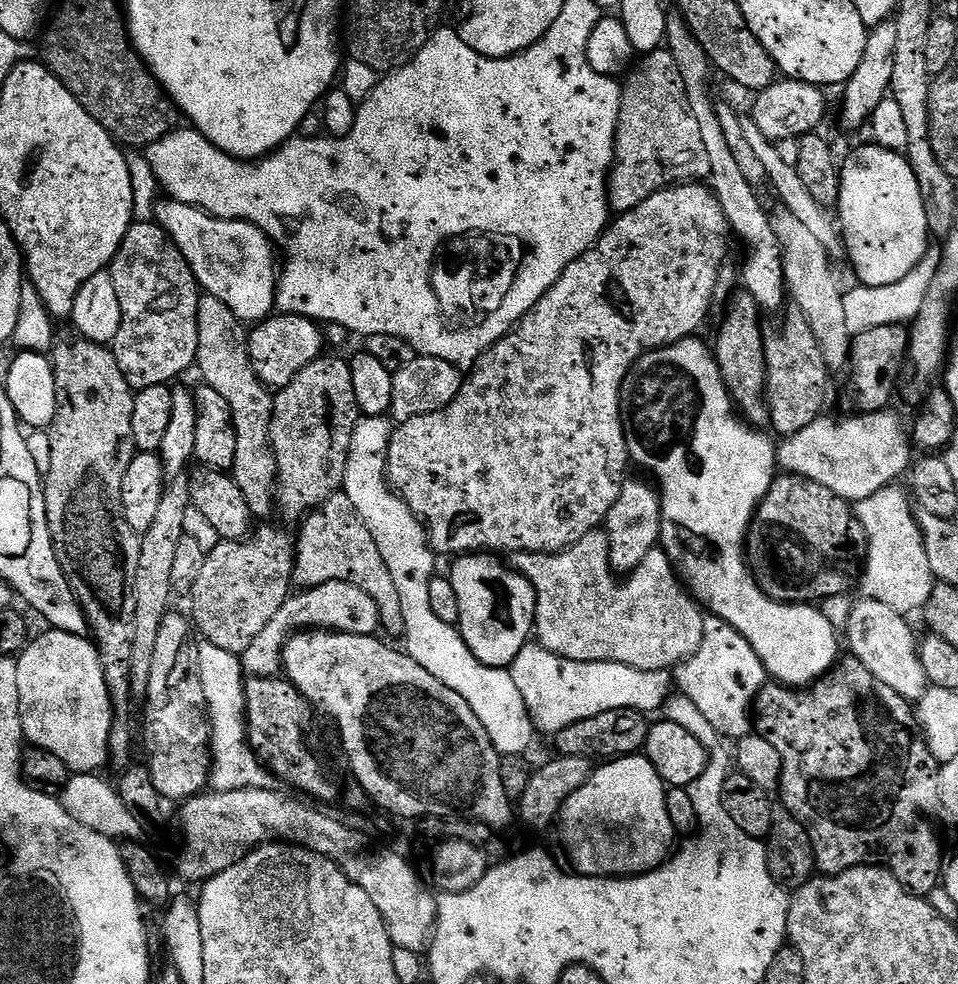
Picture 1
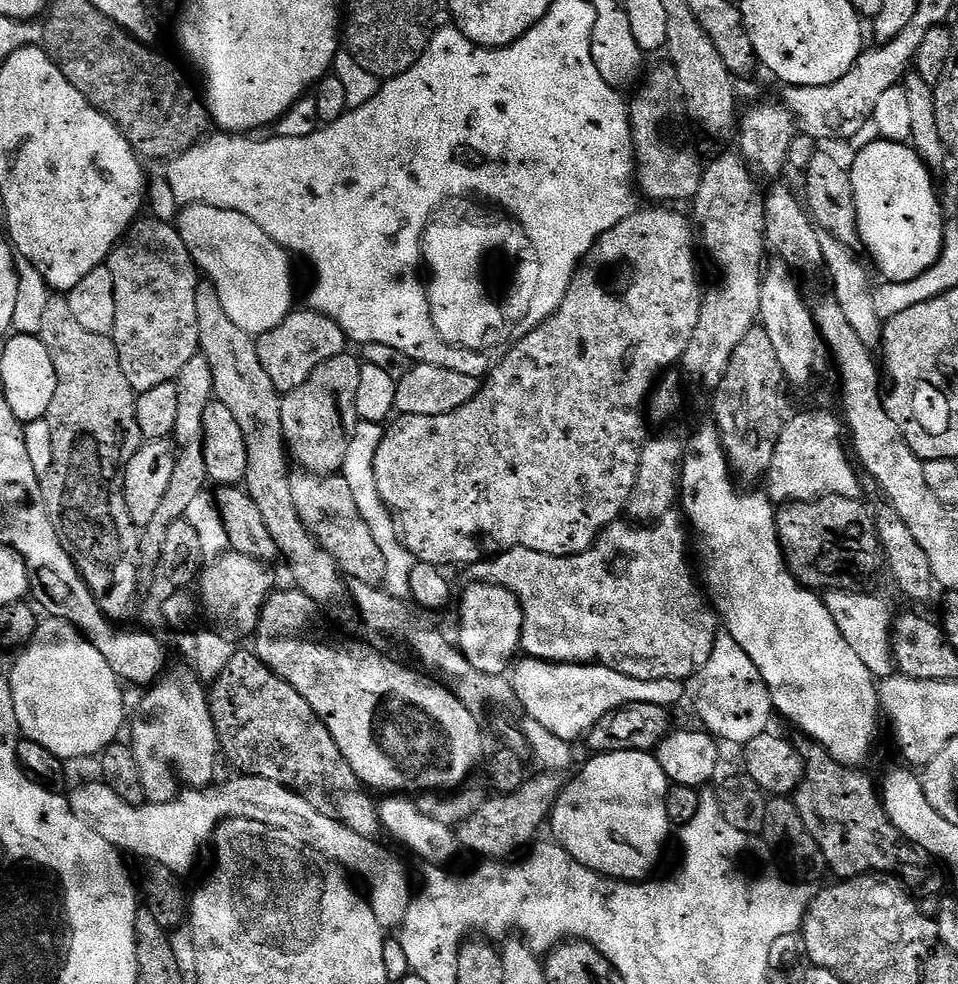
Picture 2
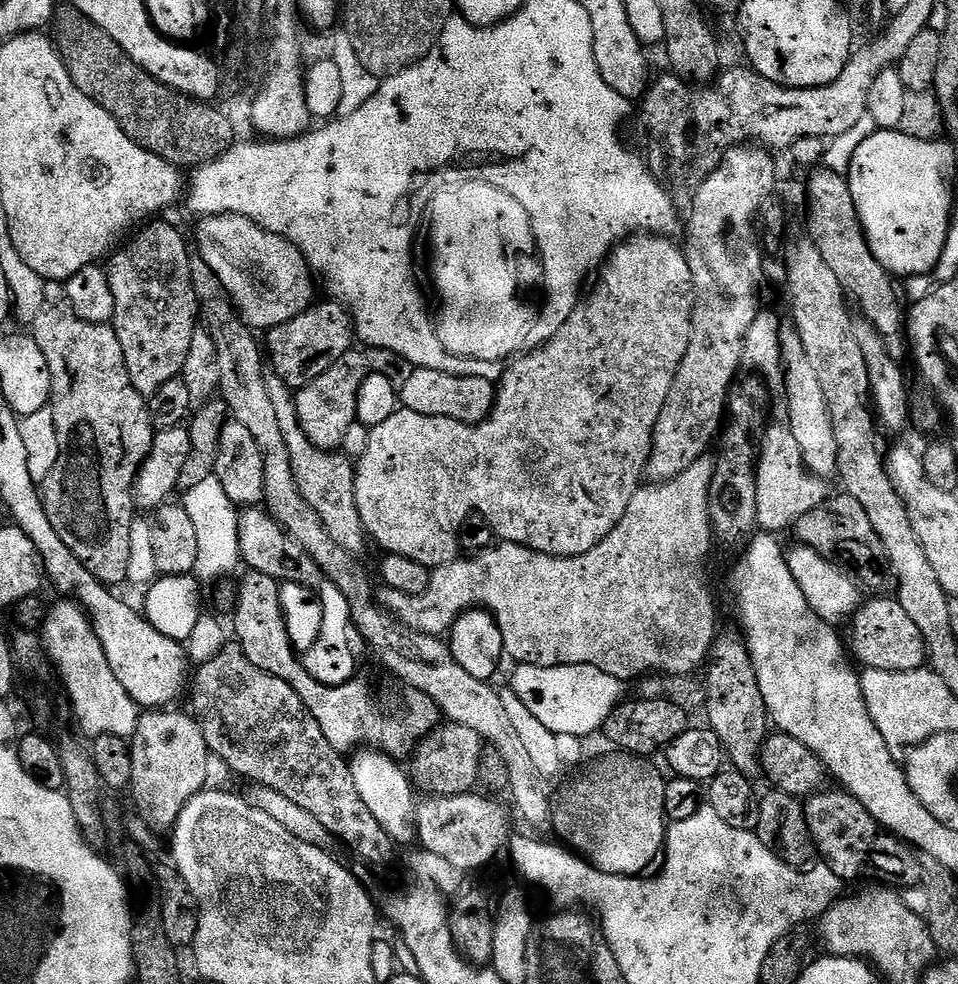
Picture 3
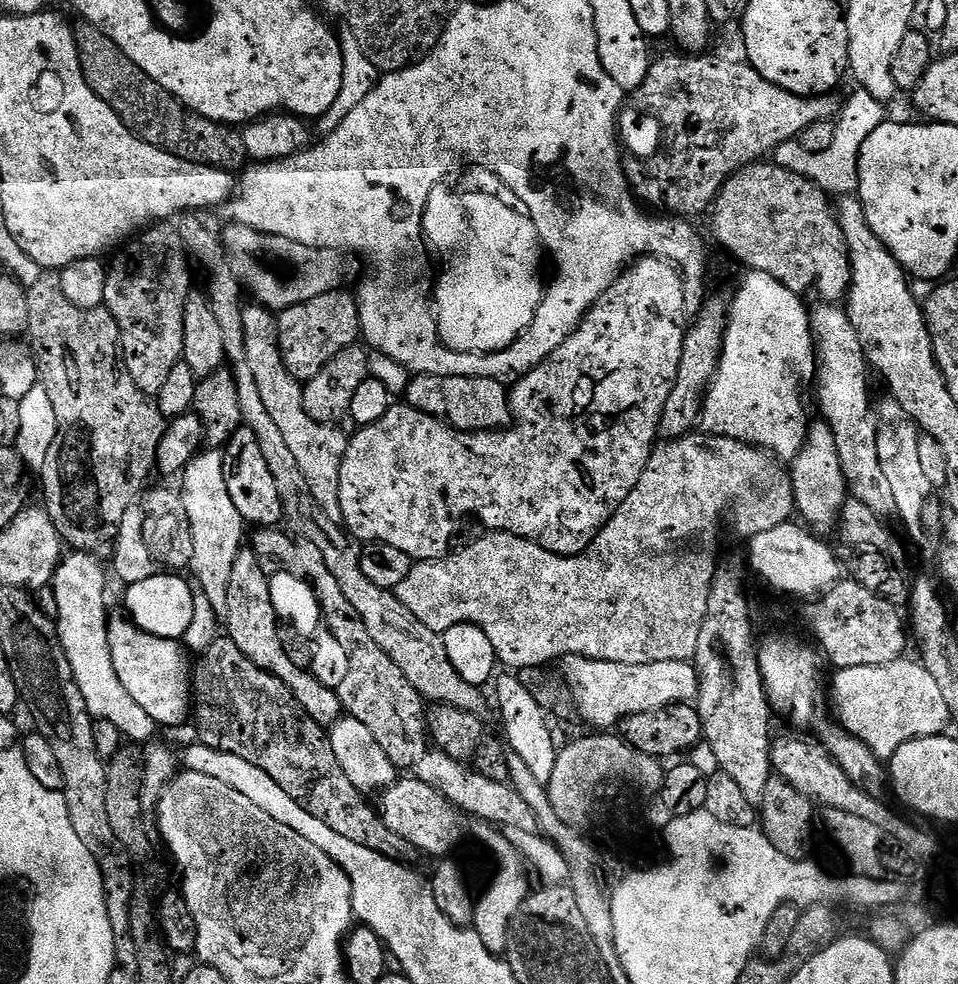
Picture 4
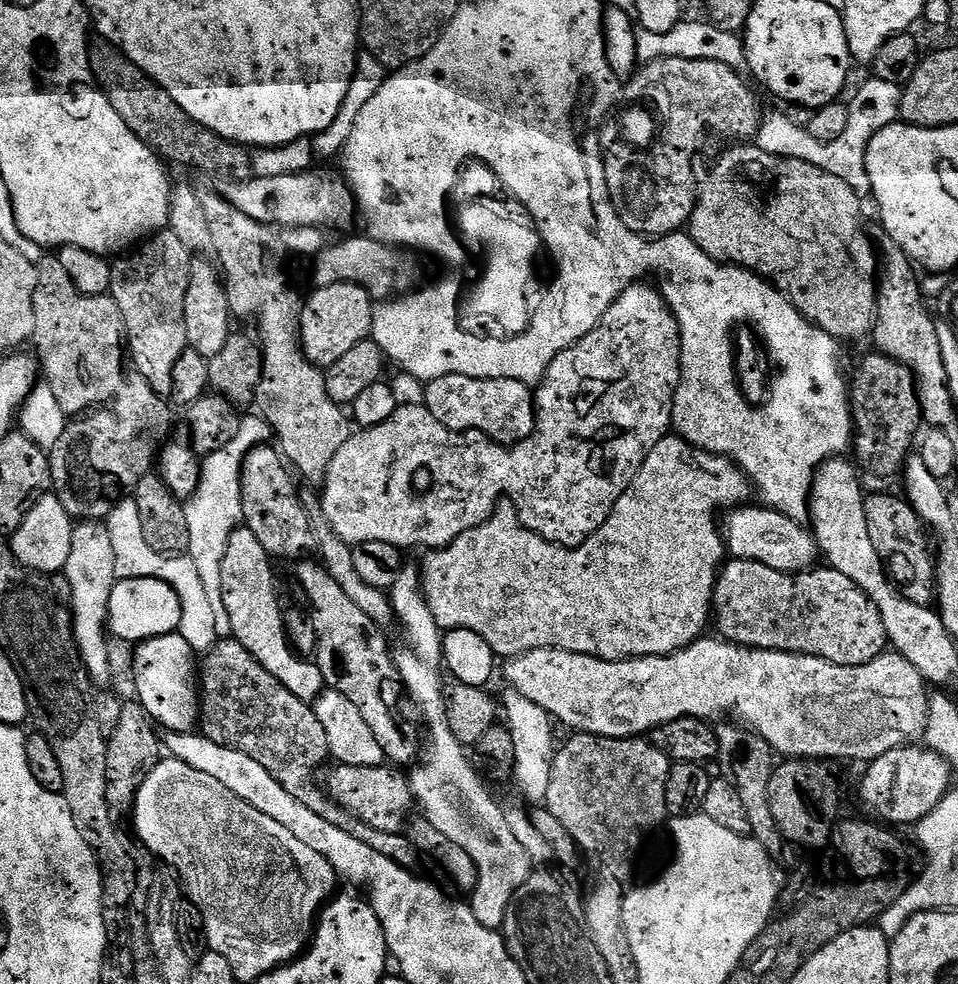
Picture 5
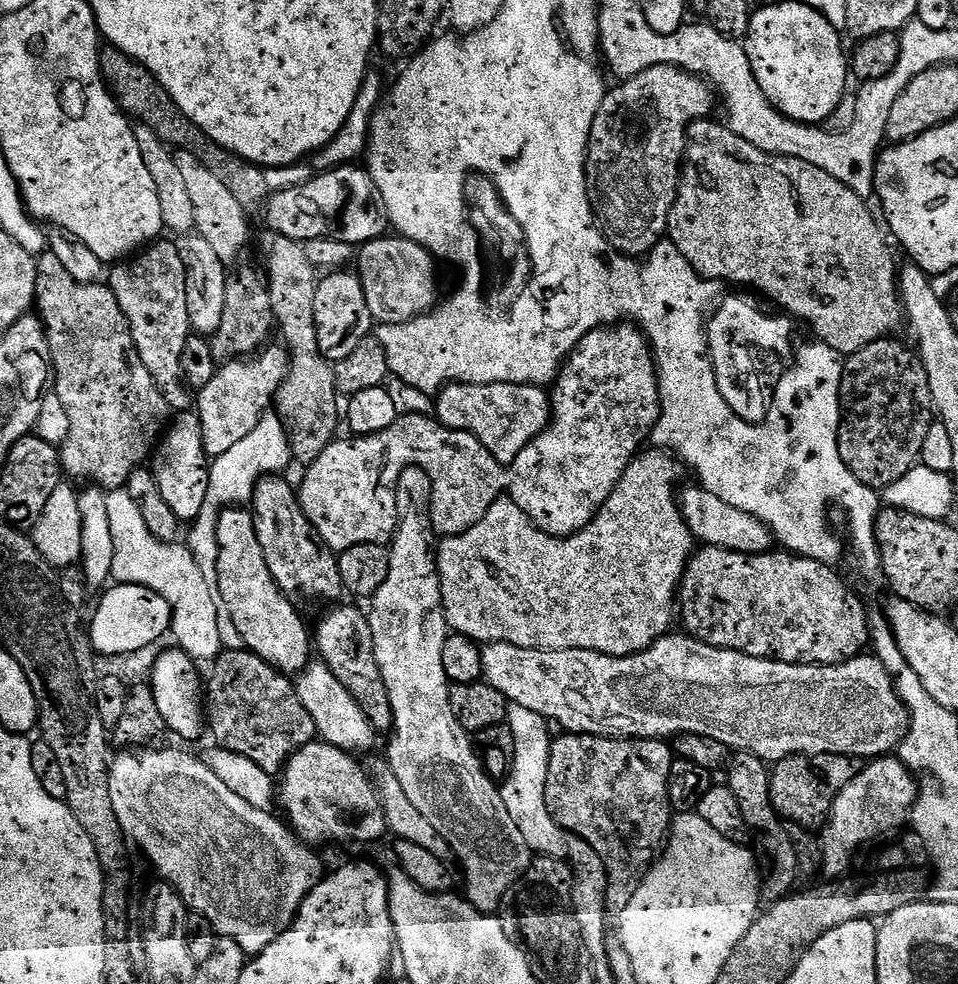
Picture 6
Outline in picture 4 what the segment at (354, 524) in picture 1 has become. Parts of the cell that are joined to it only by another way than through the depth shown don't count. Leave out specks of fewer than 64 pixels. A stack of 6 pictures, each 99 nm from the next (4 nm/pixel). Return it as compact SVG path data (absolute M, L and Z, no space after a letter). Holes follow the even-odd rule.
M252 302L244 309L242 324L248 364L256 375L262 402L266 402L266 410L274 418L278 430L282 430L282 438L286 438L290 454L294 454L294 462L298 462L298 470L302 470L312 497L325 512L335 513L341 507L341 476L343 462L347 458L349 433L344 433L340 426L321 422L309 414L304 401L305 385L292 377L280 353L277 317L269 309Z

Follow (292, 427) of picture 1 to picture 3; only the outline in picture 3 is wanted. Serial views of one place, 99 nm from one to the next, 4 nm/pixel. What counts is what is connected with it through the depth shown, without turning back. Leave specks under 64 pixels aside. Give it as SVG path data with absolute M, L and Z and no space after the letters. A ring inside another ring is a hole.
M353 350L342 354L342 358L338 358L330 370L326 370L326 374L318 374L314 382L295 393L298 420L314 446L336 450L343 445L350 426L357 423L358 390L369 371L367 358L359 350Z

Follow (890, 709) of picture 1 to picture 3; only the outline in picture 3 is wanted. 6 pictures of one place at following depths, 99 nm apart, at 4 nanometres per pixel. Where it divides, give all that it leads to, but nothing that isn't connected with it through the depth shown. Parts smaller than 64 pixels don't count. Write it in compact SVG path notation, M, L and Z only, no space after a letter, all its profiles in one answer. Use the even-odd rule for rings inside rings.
M821 790L803 801L812 843L816 845L817 853L821 857L824 855L823 863L832 868L834 874L845 882L865 876L866 879L872 880L868 882L879 882L896 890L919 889L926 879L926 873L923 864L925 861L916 849L886 831L869 814L866 806L862 806L862 802L848 791L828 791Z

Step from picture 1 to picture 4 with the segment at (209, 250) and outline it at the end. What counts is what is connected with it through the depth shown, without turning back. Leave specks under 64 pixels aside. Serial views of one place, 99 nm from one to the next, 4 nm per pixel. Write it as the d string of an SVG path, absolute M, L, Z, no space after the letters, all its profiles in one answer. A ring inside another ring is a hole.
M232 222L227 226L229 228L222 232L224 247L233 257L252 256L256 264L248 268L247 287L250 292L252 287L255 301L273 313L285 312L290 306L310 302L310 298L352 286L348 284L354 283L360 272L361 261L355 255L329 248L302 246L302 242L290 242L290 238L271 236L245 224ZM260 264L272 264L273 269L263 268Z

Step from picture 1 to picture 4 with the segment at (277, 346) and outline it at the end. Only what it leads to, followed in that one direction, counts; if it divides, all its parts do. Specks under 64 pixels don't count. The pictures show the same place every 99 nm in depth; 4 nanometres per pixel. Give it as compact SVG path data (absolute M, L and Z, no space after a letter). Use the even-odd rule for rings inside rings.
M351 291L327 292L279 313L280 353L295 380L307 382L318 378L318 374L322 374L322 370L342 354L342 350L353 347L359 336L361 339L360 305L357 297L348 292Z

